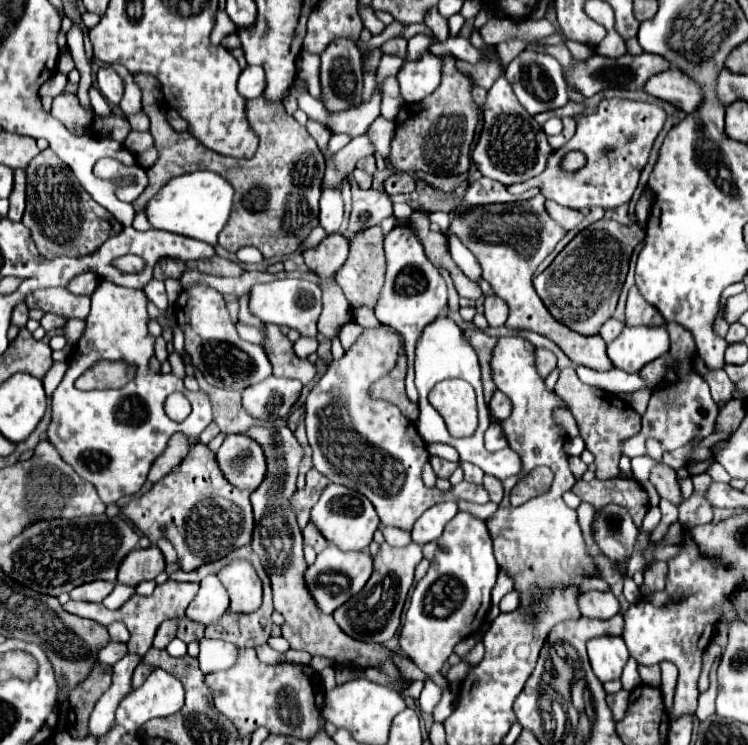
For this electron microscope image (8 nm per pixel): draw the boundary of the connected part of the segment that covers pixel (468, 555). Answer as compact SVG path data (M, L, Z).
M470 513L456 515L446 525L442 539L438 539L438 549L428 573L418 581L412 593L398 637L402 651L426 673L426 677L430 677L430 681L444 689L442 699L432 711L432 717L438 723L446 721L456 703L456 695L448 691L448 681L440 671L452 655L454 645L482 629L490 611L490 591L496 583L496 575L498 565L492 553L492 539L486 523Z

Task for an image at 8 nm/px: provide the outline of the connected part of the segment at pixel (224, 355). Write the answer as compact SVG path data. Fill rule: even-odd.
M194 285L184 289L174 305L176 319L184 331L184 349L192 365L202 371L206 381L214 387L226 391L244 391L246 387L264 381L272 375L272 365L262 349L262 345L248 343L240 339L230 313L226 309L224 297L206 285Z

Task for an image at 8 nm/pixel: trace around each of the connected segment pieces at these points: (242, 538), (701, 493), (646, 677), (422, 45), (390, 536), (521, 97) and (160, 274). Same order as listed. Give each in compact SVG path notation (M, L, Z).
M203 443L193 447L186 459L176 465L166 477L162 477L154 487L138 497L132 499L128 505L122 507L122 513L134 521L134 525L154 543L156 537L166 537L172 541L174 549L178 551L180 567L184 571L194 571L206 563L218 561L232 553L234 549L240 549L252 541L252 529L254 529L254 517L252 517L252 507L250 507L250 491L242 491L226 483L224 475L218 471L216 457L207 445Z
M694 475L694 493L678 507L680 509L680 523L690 529L696 525L704 525L712 521L712 505L706 499L706 491L712 483L710 475Z
M639 664L638 670L643 684L660 687L661 671L659 665L644 666Z
M417 34L408 40L406 59L416 61L422 53L428 51L431 39L426 35Z
M384 527L382 533L384 533L386 543L392 545L392 547L406 547L406 545L410 545L410 533L408 531L398 531L396 527Z
M522 51L514 61L508 63L504 77L508 79L508 83L514 89L514 95L518 97L518 101L522 103L522 107L530 115L550 111L550 109L558 109L558 107L564 107L568 103L568 95L566 95L568 87L566 87L564 75L562 75L562 67L550 55Z
M162 259L162 263L158 263L158 267L154 269L154 277L160 281L180 279L186 269L188 267L184 263L174 263L174 259Z

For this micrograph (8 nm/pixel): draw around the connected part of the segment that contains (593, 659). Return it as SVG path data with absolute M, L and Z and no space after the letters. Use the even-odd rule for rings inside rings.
M612 635L594 637L586 643L586 647L588 647L592 671L602 683L620 679L622 669L630 657L628 649L620 637L612 637Z

